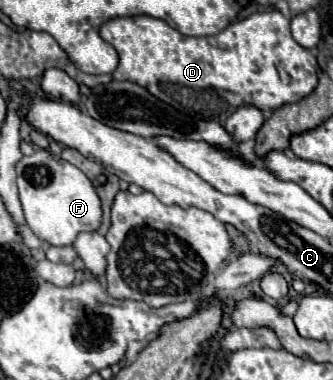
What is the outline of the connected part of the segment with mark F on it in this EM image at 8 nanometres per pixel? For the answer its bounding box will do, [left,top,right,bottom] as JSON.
[16,150,102,246]

